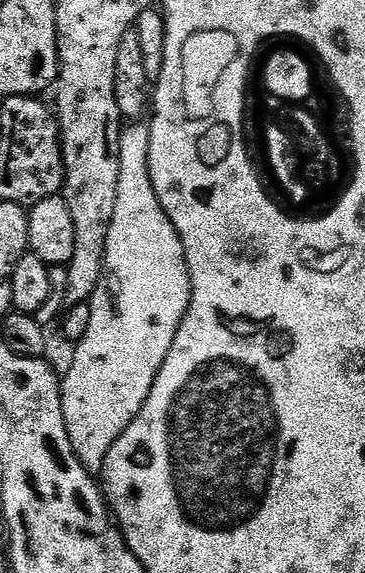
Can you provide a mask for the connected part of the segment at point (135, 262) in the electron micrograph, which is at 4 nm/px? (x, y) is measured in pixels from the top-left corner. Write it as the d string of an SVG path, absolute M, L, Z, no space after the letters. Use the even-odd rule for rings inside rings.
M143 121L128 122L123 130L119 132L121 153L119 154L119 176L117 177L117 209L113 209L113 221L109 225L109 237L105 241L103 276L99 279L97 289L89 300L92 309L89 329L74 344L75 356L71 359L71 368L68 369L67 376L64 374L61 379L65 429L69 433L69 441L73 445L73 453L81 461L83 468L92 473L102 472L103 462L109 453L109 449L113 449L117 437L121 437L121 433L125 433L125 429L135 420L137 413L141 413L141 409L153 389L153 381L157 377L161 365L165 365L165 357L169 357L169 349L173 349L173 337L177 337L177 329L181 325L181 321L191 304L191 278L189 277L187 262L185 261L185 249L181 245L181 237L177 233L173 221L169 221L165 209L161 209L161 201L157 201L157 193L153 189L153 181L149 177L150 136L151 128Z

